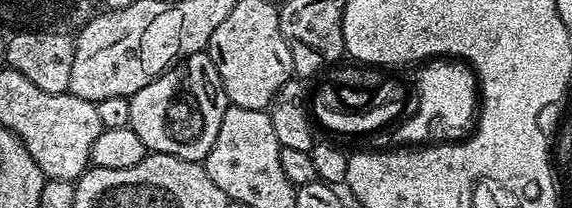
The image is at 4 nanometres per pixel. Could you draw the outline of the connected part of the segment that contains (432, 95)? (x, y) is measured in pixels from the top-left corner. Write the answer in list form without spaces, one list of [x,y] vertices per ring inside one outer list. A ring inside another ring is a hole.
[[[452,52],[428,53],[426,58],[414,57],[410,62],[395,67],[395,73],[405,80],[409,98],[398,113],[390,115],[386,121],[373,121],[365,129],[365,149],[374,149],[383,153],[409,151],[412,155],[428,155],[447,149],[451,139],[463,139],[463,131],[471,121],[483,121],[483,81],[479,79],[477,65],[469,65],[461,55]]]

